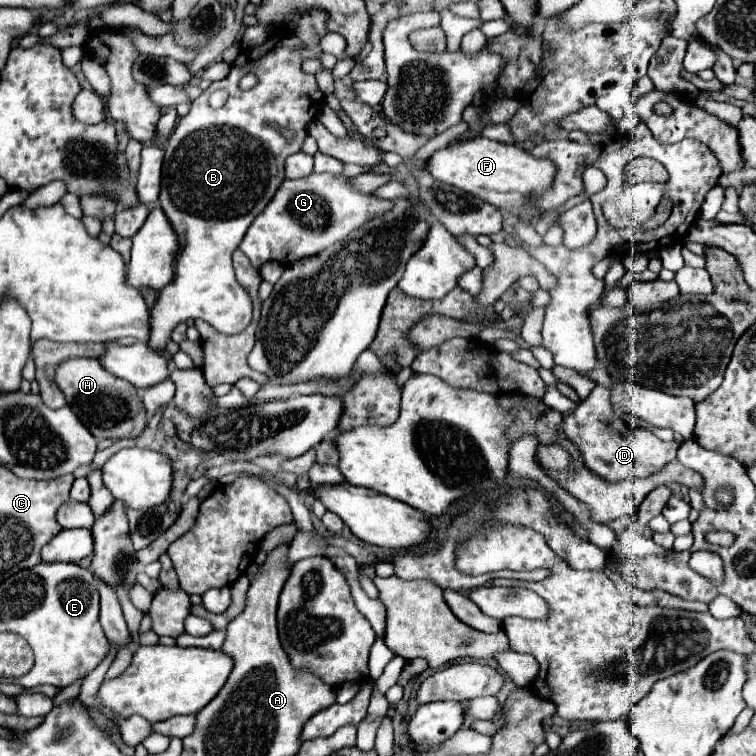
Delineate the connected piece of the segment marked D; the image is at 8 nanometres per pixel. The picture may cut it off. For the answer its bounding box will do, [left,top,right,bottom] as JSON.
[562,386,678,482]

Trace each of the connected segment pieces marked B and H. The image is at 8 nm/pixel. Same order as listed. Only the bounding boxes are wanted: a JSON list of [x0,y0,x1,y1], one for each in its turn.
[[148,10,328,352],[54,358,146,438]]

